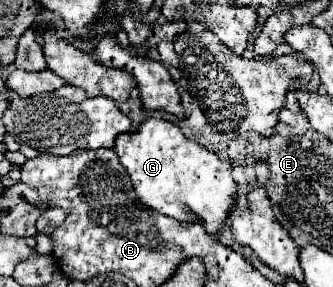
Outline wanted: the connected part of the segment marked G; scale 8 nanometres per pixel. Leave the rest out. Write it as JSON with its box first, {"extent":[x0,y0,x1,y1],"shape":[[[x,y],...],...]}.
{"extent":[113,117,235,235],"shape":[[[149,117],[137,131],[117,135],[113,149],[129,173],[135,193],[143,205],[177,221],[203,221],[211,235],[225,227],[223,221],[233,205],[235,193],[231,163],[227,159],[219,159],[197,141],[185,137],[179,125]]]}

